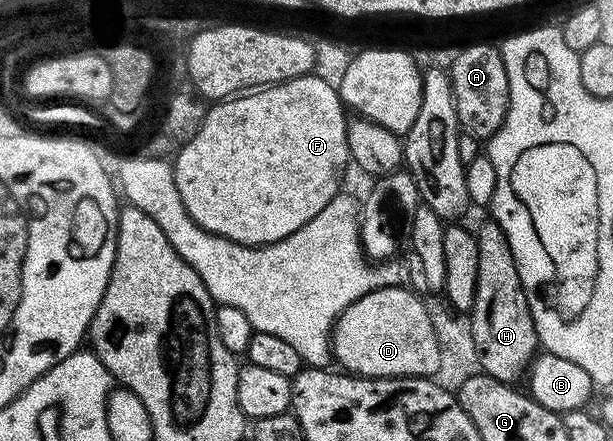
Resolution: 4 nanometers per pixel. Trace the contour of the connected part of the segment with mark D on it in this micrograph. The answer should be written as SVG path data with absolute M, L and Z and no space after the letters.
M406 286L397 288L377 288L368 294L364 294L360 298L356 298L356 302L352 302L352 306L348 306L338 316L337 322L334 323L332 333L332 356L336 361L337 367L345 370L358 377L429 377L434 378L437 374L437 366L440 365L440 343L437 342L436 333L432 328L432 321L425 310L424 299L419 293L411 290Z

